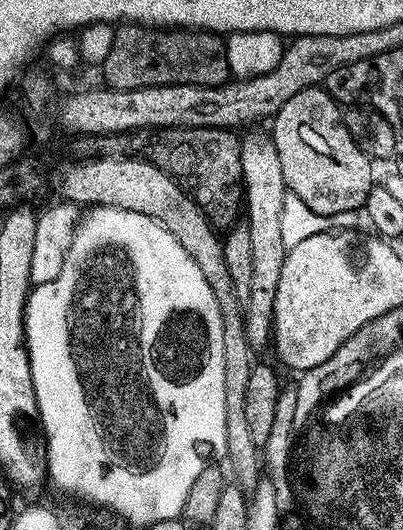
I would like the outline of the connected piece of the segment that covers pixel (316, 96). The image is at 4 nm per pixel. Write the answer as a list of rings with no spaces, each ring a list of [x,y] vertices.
[[[322,86],[310,87],[309,89],[305,89],[301,93],[296,93],[294,97],[289,97],[289,101],[285,101],[285,105],[283,106],[283,111],[303,111],[300,115],[287,115],[284,114],[282,117],[276,118],[274,120],[275,123],[275,131],[272,130],[270,132],[270,138],[272,142],[275,143],[277,149],[278,160],[281,161],[281,171],[284,173],[284,185],[286,190],[290,192],[292,195],[296,195],[297,198],[300,198],[301,201],[305,203],[313,212],[321,215],[333,215],[337,213],[345,213],[347,210],[357,210],[360,209],[366,204],[367,195],[371,191],[373,186],[373,180],[371,180],[371,166],[373,166],[372,160],[369,158],[367,152],[362,151],[359,147],[359,144],[355,142],[354,137],[349,133],[349,129],[343,126],[343,117],[342,114],[336,113],[334,115],[331,110],[336,110],[337,104],[334,99],[331,98],[330,95],[327,94],[326,90]]]

